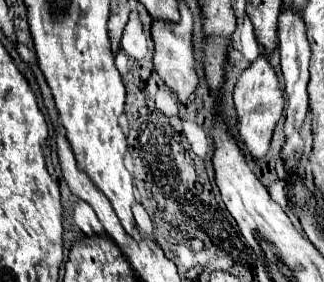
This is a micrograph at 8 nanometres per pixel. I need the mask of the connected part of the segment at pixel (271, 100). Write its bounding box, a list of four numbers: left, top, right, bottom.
[233,55,283,161]

